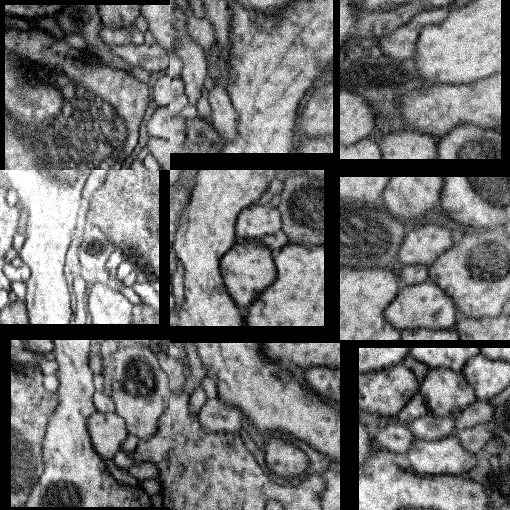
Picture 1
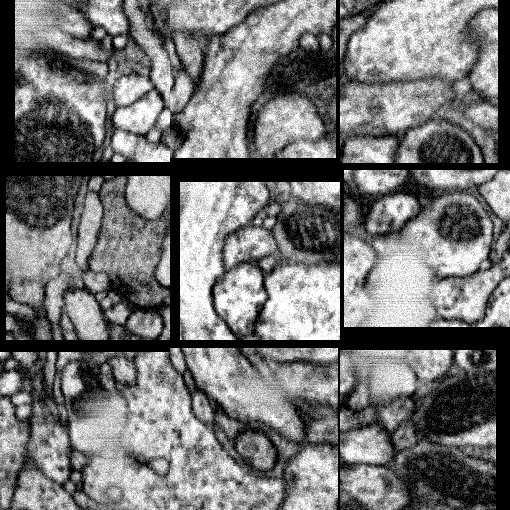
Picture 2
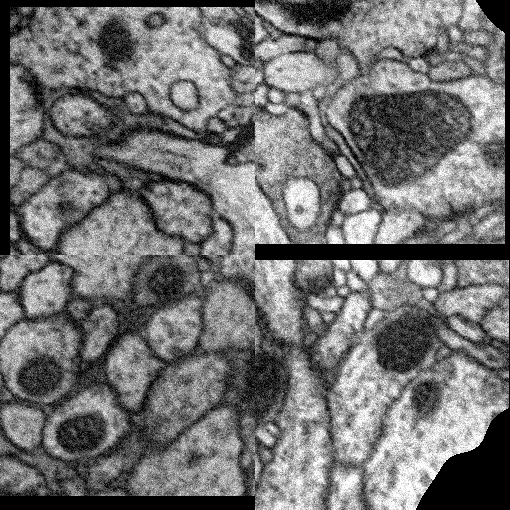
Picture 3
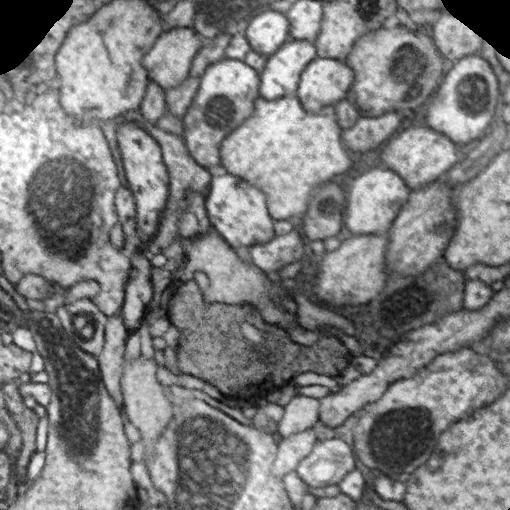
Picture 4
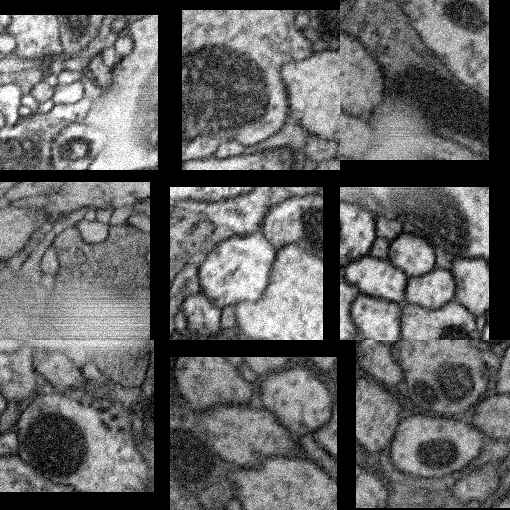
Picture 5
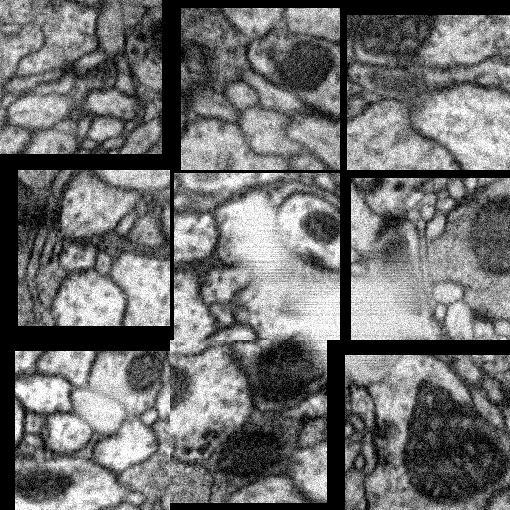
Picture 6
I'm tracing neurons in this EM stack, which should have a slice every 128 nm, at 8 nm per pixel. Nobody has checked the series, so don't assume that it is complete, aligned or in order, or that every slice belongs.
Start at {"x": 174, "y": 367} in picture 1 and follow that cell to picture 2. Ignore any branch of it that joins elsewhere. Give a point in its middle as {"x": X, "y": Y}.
{"x": 125, "y": 372}

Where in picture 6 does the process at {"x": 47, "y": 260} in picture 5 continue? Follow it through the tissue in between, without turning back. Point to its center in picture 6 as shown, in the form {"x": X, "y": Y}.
{"x": 434, "y": 230}

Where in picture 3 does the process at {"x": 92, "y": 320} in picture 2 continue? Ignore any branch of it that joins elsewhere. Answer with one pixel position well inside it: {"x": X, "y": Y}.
{"x": 293, "y": 72}

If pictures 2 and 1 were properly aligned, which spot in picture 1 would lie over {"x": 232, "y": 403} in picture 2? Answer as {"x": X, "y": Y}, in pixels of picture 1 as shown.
{"x": 259, "y": 399}

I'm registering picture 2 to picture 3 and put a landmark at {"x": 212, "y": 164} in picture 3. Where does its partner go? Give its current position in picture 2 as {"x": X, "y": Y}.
{"x": 194, "y": 312}

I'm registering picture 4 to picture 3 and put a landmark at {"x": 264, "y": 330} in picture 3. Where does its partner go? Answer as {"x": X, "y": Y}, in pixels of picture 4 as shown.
{"x": 371, "y": 300}

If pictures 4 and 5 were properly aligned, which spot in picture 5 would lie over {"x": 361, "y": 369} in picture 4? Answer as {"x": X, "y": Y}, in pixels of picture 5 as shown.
{"x": 111, "y": 392}

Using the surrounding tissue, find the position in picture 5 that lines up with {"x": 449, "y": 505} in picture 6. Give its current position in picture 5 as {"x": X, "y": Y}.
{"x": 229, "y": 50}

